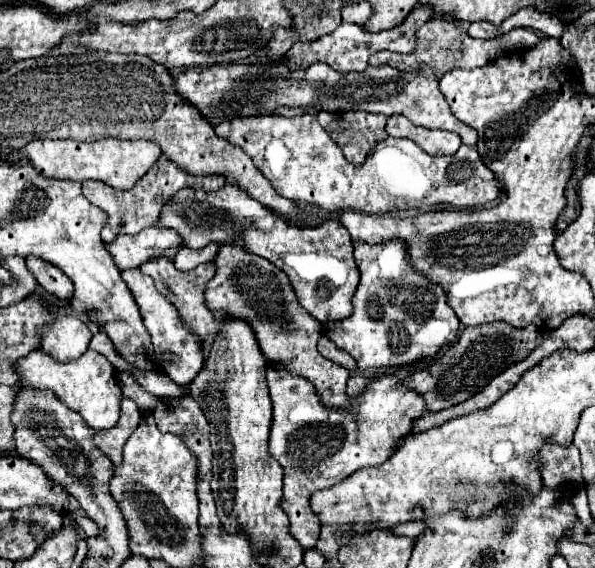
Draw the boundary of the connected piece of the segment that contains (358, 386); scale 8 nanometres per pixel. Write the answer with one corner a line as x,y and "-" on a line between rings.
352,375
350,379
348,379
348,387
346,387
346,393
350,395
350,397
360,397
362,395
362,391
364,391
364,387
368,387
368,377
364,377
364,375

